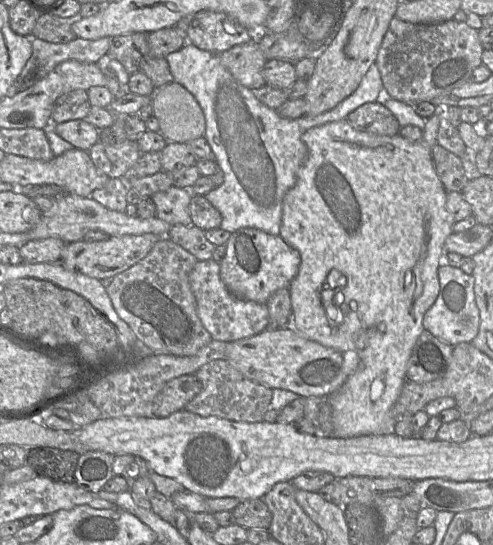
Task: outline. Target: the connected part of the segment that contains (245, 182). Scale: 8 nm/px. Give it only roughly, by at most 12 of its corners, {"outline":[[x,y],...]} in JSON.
{"outline":[[186,43],[166,60],[203,110],[229,233],[279,235],[304,132],[377,102],[373,63],[333,109],[288,119]]}

